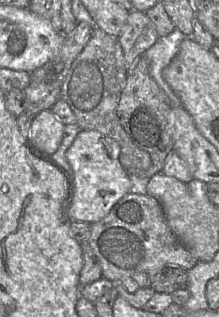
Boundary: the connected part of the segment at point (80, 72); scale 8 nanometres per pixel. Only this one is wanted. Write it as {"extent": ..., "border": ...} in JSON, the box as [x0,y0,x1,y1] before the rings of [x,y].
{"extent":[60,27,151,174],"border":[[[93,27],[91,36],[78,54],[62,83],[60,98],[67,102],[84,130],[96,130],[114,139],[120,146],[119,162],[128,174],[151,167],[150,155],[137,147],[121,126],[116,115],[121,92],[125,86],[127,68],[118,37]]]}

